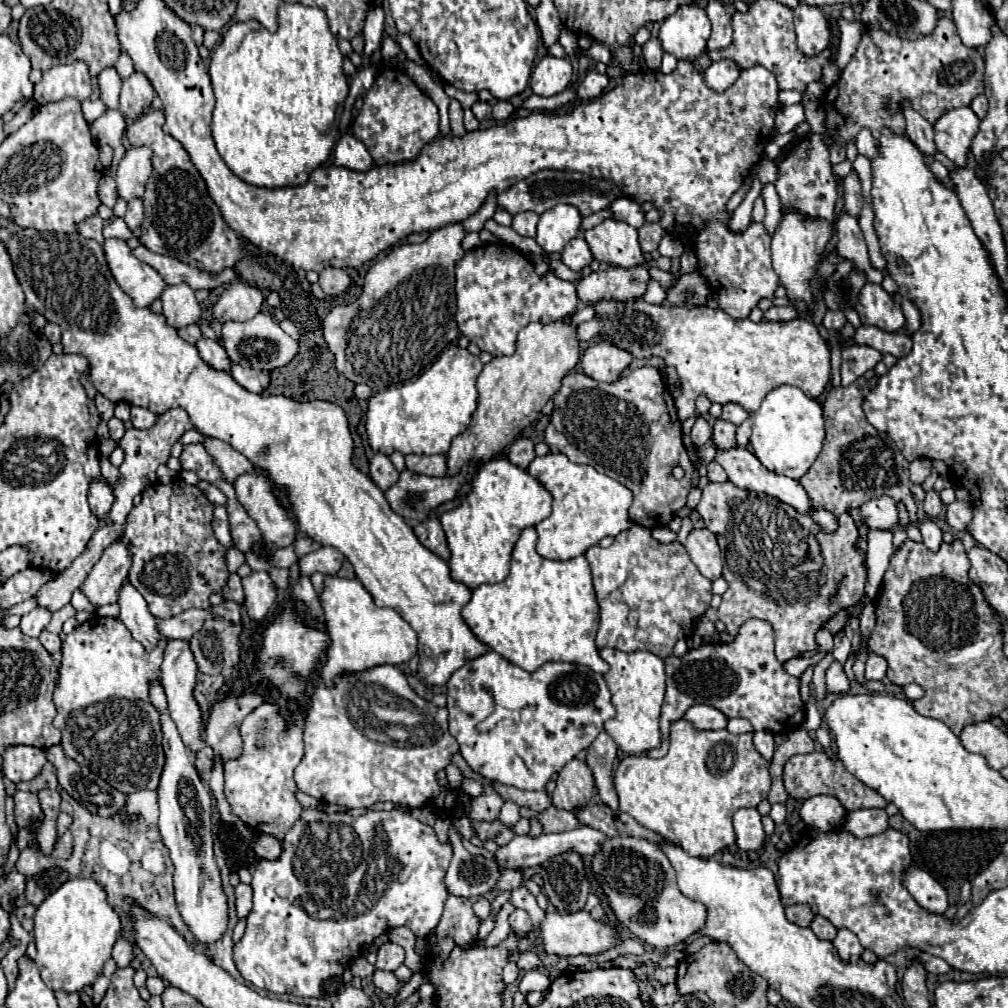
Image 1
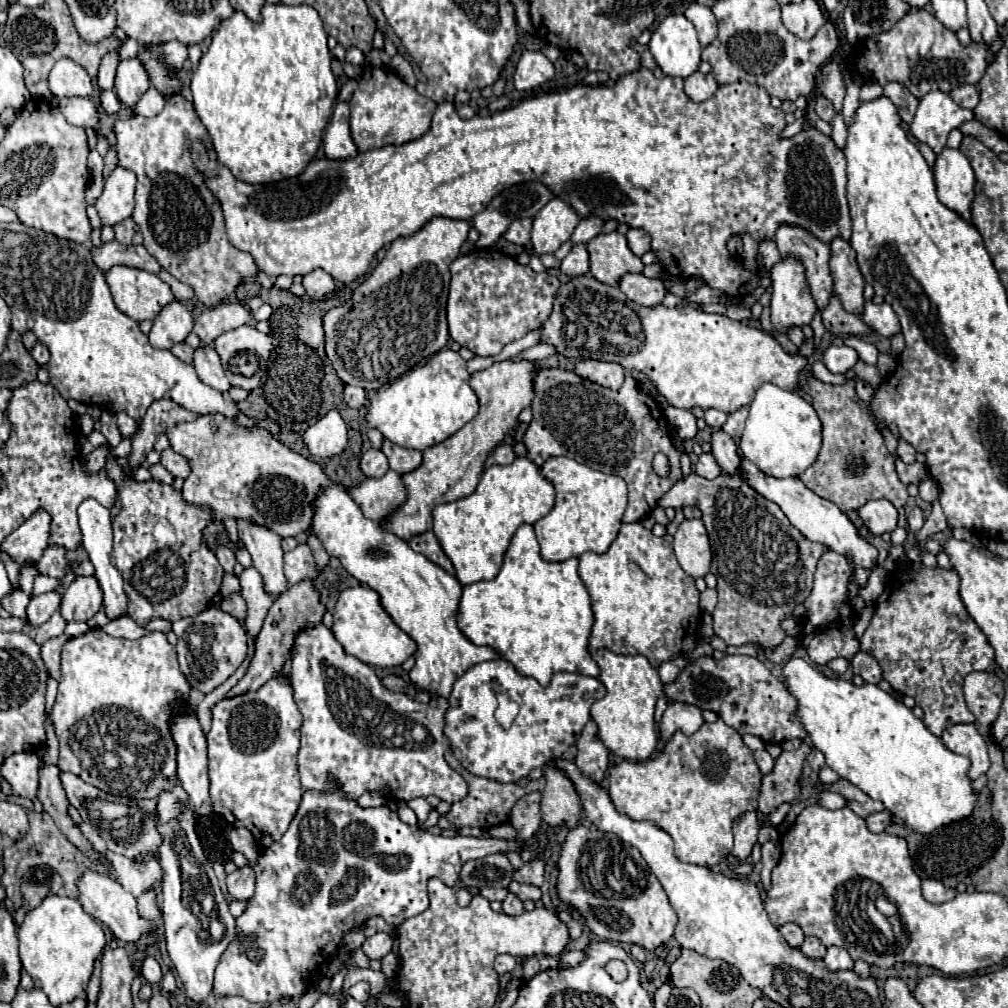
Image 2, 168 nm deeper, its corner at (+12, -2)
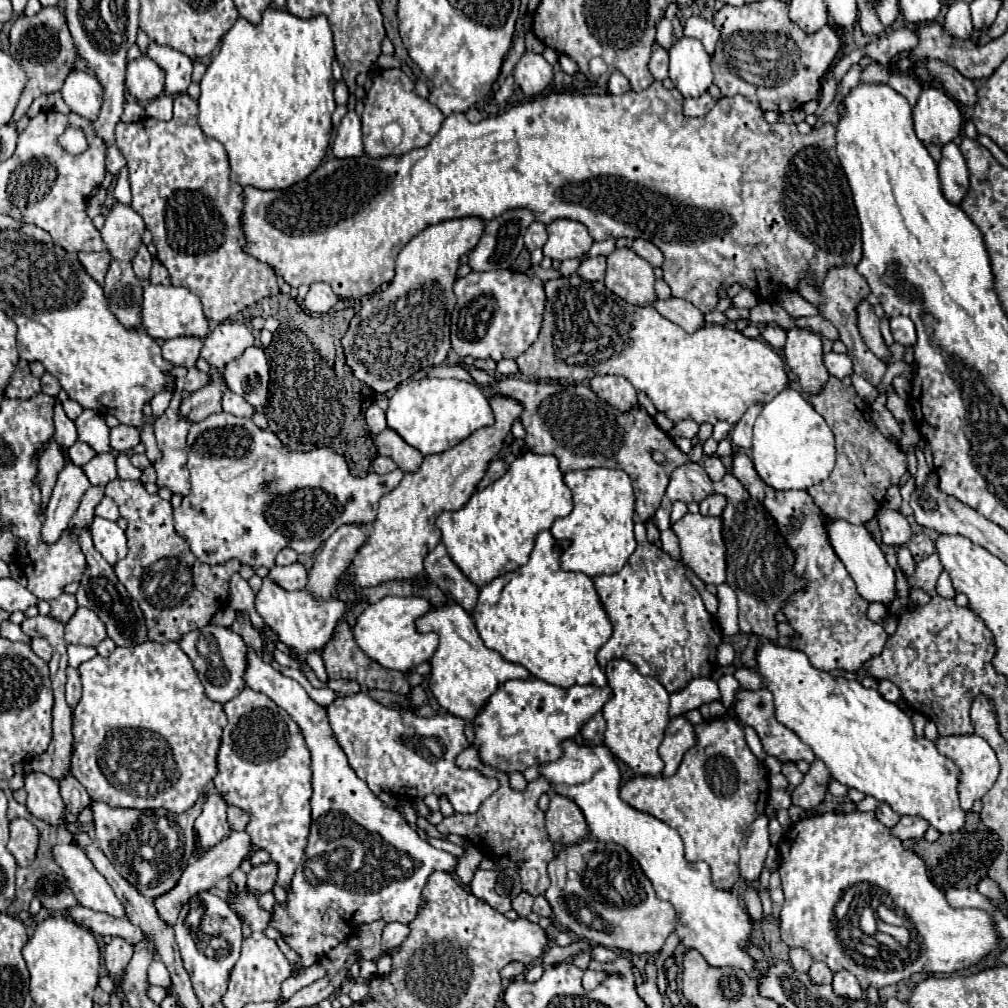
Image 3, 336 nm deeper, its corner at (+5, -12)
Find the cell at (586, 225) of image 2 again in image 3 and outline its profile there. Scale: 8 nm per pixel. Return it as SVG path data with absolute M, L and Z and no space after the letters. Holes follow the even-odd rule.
M584 253L584 255L580 255L580 257L574 257L574 259L568 259L568 261L564 261L562 263L562 267L560 267L560 273L564 275L564 277L568 277L568 275L572 275L576 269L578 269L578 265L586 259L588 255Z

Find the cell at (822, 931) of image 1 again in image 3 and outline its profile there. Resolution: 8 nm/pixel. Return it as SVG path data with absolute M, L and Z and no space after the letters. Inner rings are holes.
M814 961L812 967L810 967L810 971L808 971L808 975L810 975L810 979L814 983L830 983L832 981L832 971L822 961Z

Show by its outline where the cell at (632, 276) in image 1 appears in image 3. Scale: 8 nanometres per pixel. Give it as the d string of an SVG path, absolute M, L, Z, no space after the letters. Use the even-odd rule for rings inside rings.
M668 297L668 299L656 299L652 303L652 307L662 317L666 317L668 321L680 325L688 333L694 333L694 329L704 325L702 311L694 309L694 305L690 305L688 301L682 301L682 299L676 299L676 297Z

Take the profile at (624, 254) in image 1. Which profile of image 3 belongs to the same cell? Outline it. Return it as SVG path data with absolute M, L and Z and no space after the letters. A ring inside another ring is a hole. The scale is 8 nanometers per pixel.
M628 247L614 249L608 255L604 283L612 293L628 303L652 305L656 301L652 265Z

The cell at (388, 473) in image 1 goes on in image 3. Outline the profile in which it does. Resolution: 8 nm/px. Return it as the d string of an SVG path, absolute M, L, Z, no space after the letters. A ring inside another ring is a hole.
M376 457L374 461L372 461L372 471L374 473L378 473L378 475L386 475L386 473L390 473L390 471L394 471L396 469L396 463L394 461L390 461L390 457Z

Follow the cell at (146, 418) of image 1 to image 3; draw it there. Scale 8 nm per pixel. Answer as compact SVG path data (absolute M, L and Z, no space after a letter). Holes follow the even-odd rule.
M118 425L110 433L110 447L116 451L130 451L140 443L140 429L132 425Z

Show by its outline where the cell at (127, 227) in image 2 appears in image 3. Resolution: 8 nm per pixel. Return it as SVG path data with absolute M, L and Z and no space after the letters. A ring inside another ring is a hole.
M140 245L136 257L132 259L132 267L134 267L136 277L140 277L140 279L142 279L142 277L148 279L148 273L150 273L150 267L152 267L152 257L150 257L146 245Z

